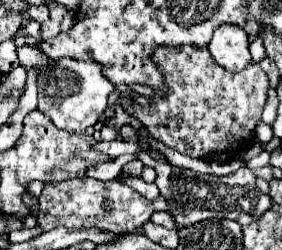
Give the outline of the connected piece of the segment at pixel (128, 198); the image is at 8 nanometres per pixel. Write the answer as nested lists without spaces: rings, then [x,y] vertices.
[[[92,177],[46,183],[38,201],[40,201],[38,223],[44,231],[64,225],[64,227],[98,227],[114,233],[130,233],[134,229],[140,229],[154,211],[166,211],[166,199],[162,195],[150,201],[136,193],[126,183],[98,181]]]

